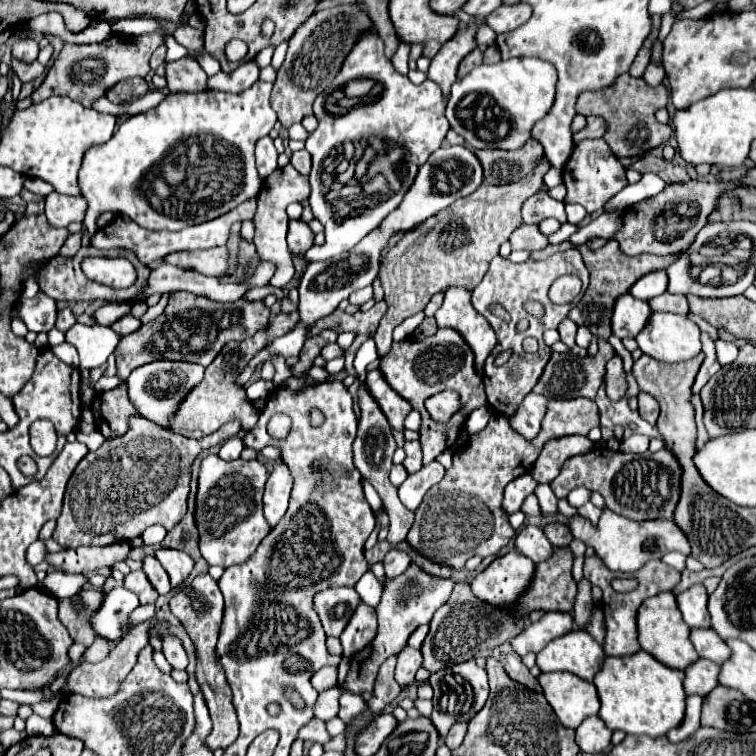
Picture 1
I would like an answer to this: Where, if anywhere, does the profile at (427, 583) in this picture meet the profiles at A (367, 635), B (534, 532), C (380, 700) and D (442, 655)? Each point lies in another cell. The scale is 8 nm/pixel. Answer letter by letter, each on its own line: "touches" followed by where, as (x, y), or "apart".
A: touches (372, 638)
B: apart
C: touches (378, 670)
D: touches (442, 604)

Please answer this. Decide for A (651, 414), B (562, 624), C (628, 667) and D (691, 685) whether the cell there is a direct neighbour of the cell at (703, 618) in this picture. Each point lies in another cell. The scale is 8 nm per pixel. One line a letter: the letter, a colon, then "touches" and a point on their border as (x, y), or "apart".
A: apart
B: apart
C: apart
D: apart

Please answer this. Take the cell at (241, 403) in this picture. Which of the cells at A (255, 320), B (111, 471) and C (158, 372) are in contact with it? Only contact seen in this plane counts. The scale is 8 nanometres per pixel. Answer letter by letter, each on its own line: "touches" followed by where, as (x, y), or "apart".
A: touches (236, 341)
B: touches (208, 434)
C: touches (184, 396)

